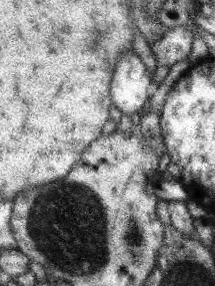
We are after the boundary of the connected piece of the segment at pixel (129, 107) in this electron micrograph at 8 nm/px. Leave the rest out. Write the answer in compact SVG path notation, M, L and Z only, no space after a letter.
M132 51L122 53L121 60L116 63L112 85L114 105L128 116L140 111L151 97L148 95L148 89L152 89L150 71Z

